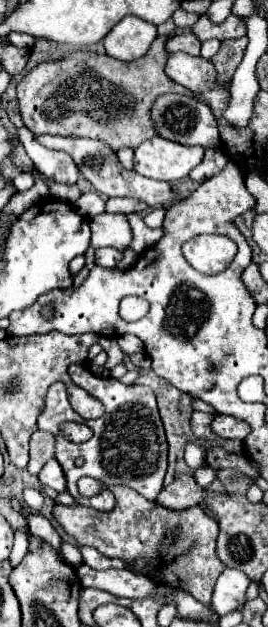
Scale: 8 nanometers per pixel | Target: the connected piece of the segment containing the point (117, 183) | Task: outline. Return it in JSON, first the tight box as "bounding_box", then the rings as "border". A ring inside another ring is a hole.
{"bounding_box":[37,136,175,206],"border":[[[39,136],[37,138],[45,148],[53,148],[53,150],[63,150],[67,152],[73,162],[77,164],[79,172],[95,186],[97,192],[105,194],[105,196],[131,196],[131,198],[139,198],[149,206],[161,206],[167,202],[175,202],[175,194],[169,188],[167,182],[159,182],[159,180],[151,180],[151,178],[143,178],[141,174],[135,174],[133,170],[127,170],[121,166],[115,150],[111,150],[111,146],[103,140],[93,140],[93,138],[79,138],[79,136]]]}

